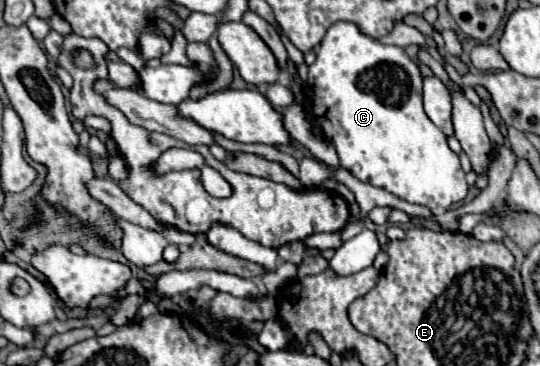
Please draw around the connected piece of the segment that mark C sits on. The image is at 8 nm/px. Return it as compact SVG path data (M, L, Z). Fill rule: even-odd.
M341 21L329 27L323 37L317 59L309 67L309 79L317 77L317 113L323 113L325 139L337 149L341 167L363 183L381 187L397 199L429 207L435 215L445 213L453 203L467 195L465 173L459 165L459 155L447 145L447 137L427 117L423 109L423 75L415 59L399 45L383 45L377 39L361 33L357 23Z

